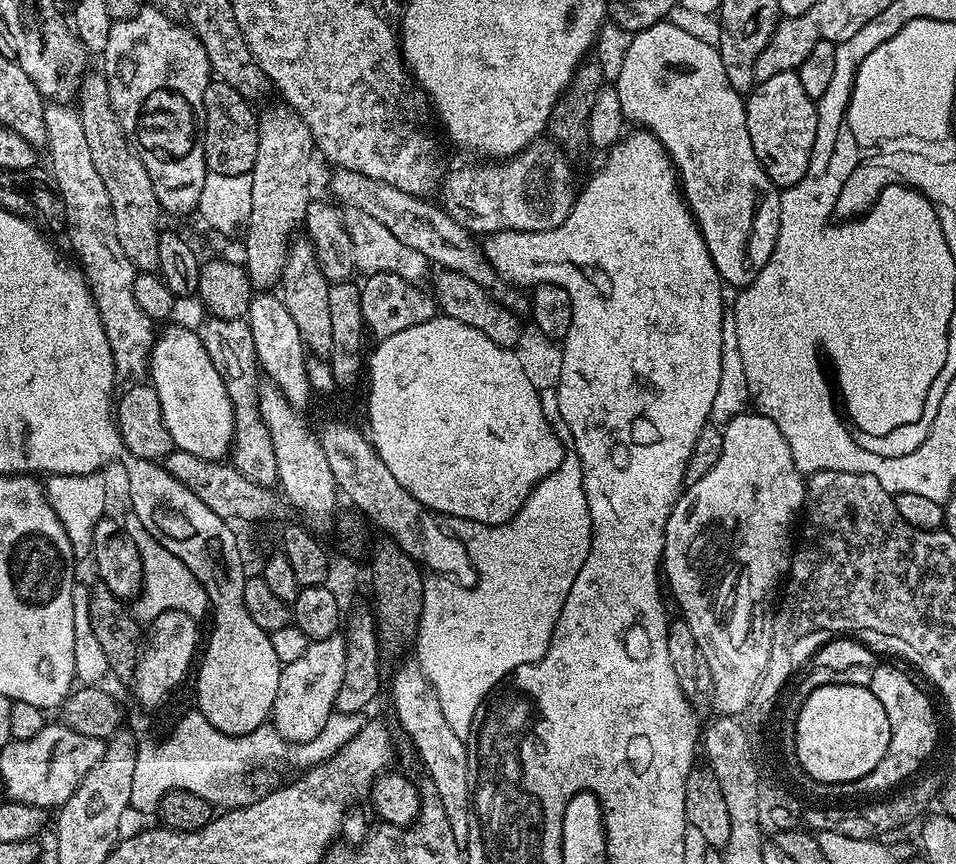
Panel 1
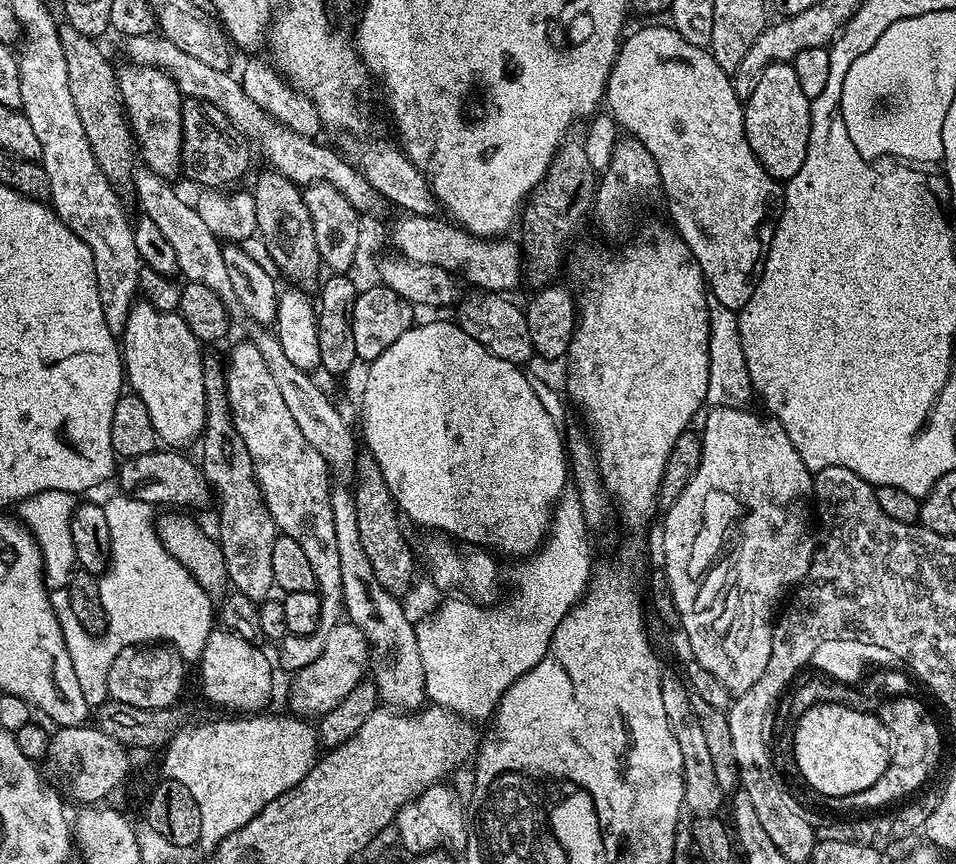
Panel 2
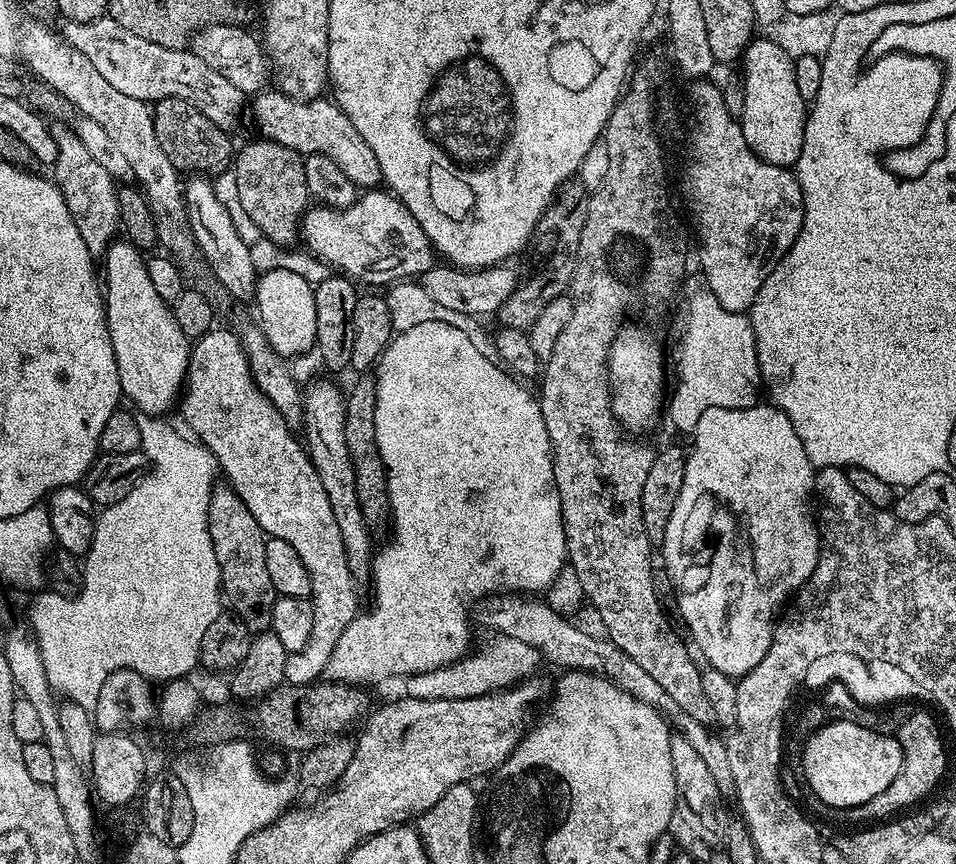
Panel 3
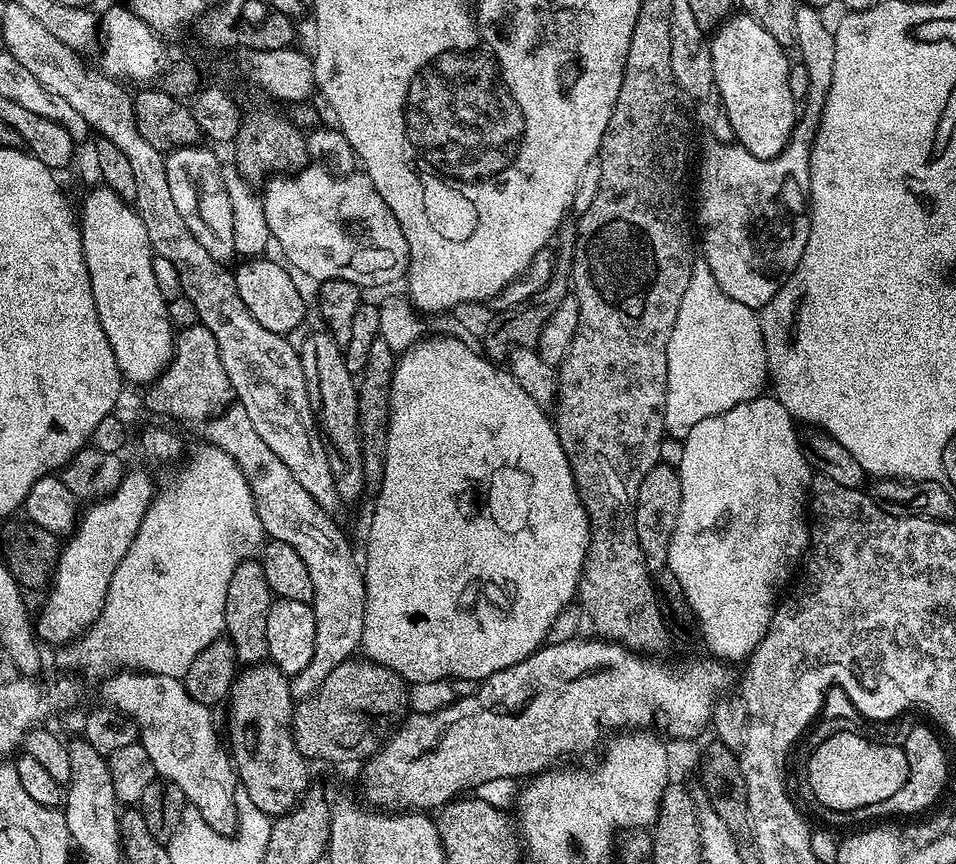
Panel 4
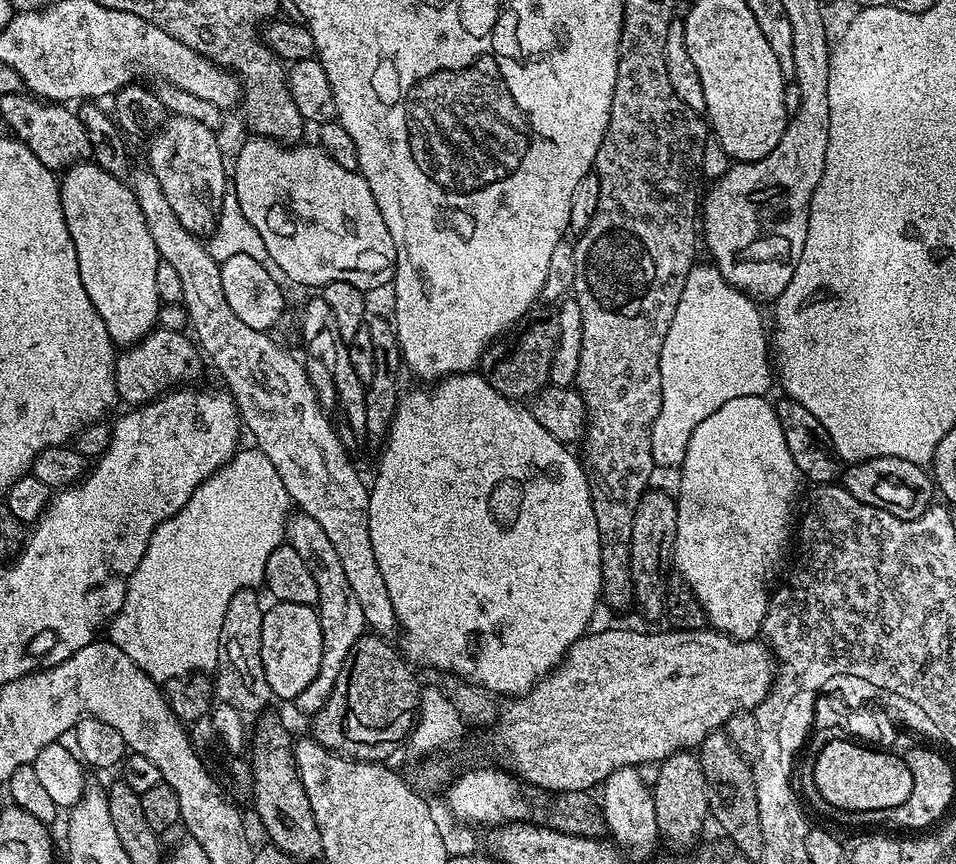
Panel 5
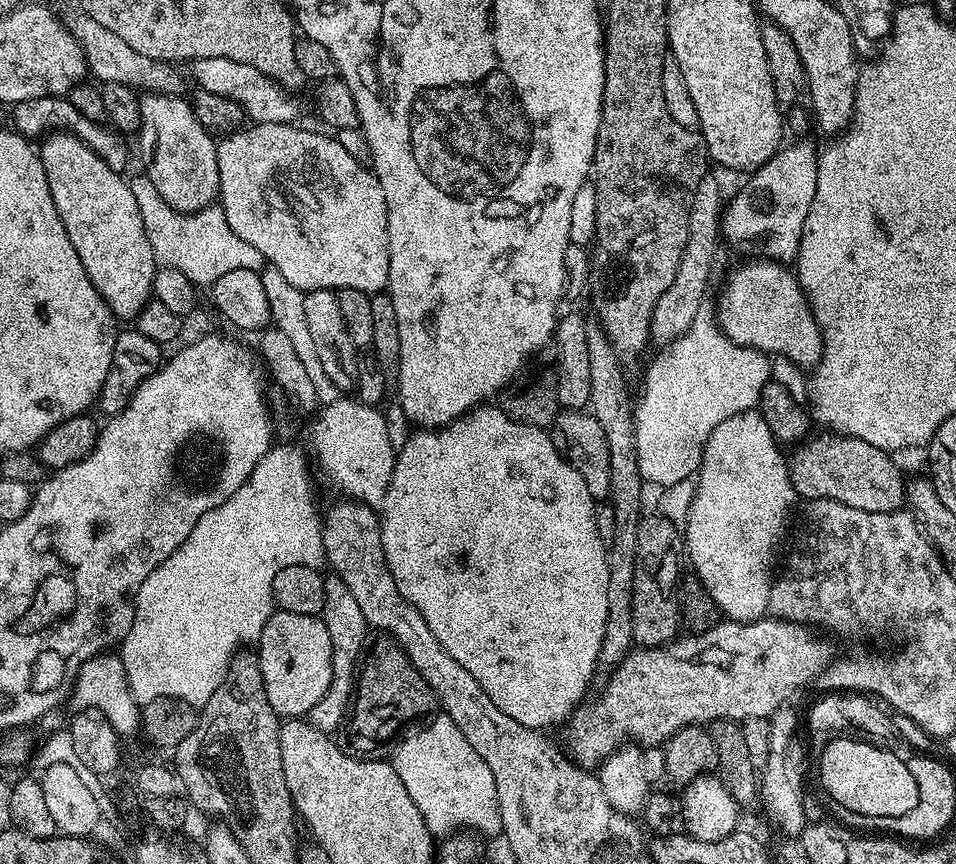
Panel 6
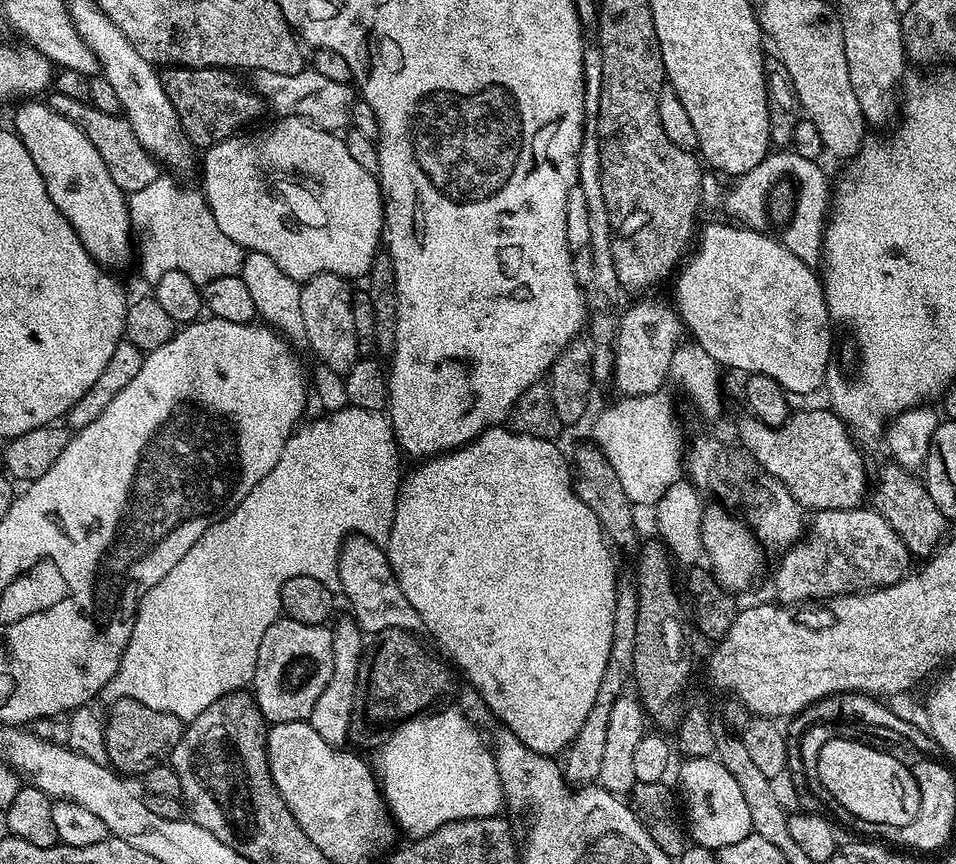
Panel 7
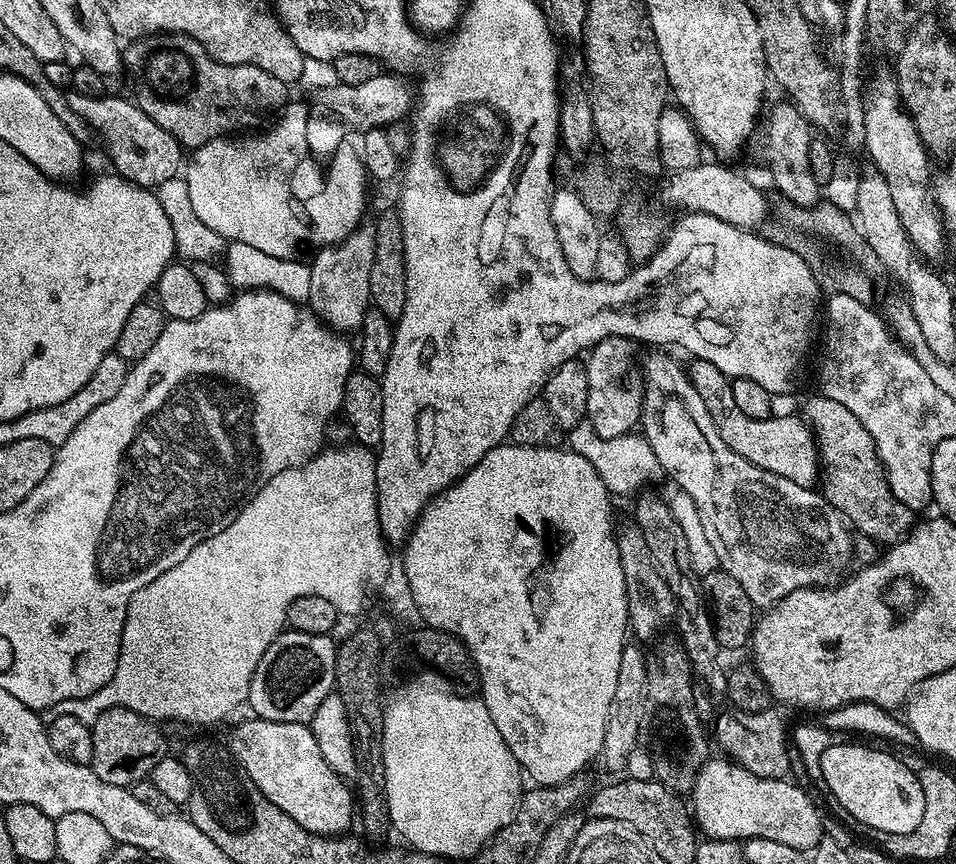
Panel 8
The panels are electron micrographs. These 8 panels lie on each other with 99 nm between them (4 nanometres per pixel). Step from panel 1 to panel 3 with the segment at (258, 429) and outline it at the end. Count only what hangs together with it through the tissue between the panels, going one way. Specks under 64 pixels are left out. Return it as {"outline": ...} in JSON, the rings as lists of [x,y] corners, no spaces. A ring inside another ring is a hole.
{"outline":[[[231,486],[213,488],[208,507],[208,529],[214,542],[214,558],[218,558],[220,586],[227,607],[228,604],[232,607],[229,609],[248,627],[249,633],[271,629],[277,594],[274,582],[270,582],[270,573],[266,571],[266,534]]]}

